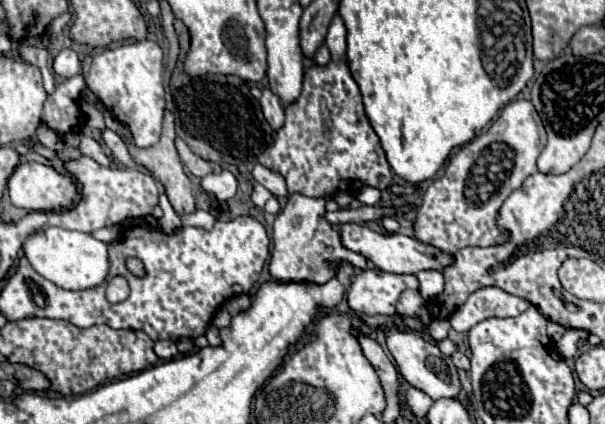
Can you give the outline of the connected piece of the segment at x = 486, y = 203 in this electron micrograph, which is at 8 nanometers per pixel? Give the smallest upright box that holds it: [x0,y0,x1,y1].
[413,100,547,252]

